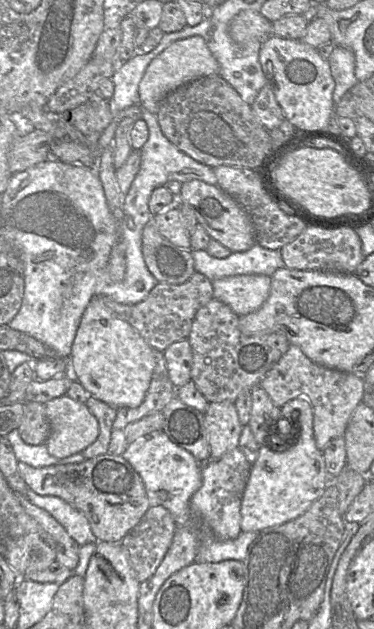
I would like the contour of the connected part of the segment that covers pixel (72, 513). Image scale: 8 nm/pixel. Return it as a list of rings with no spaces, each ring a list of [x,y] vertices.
[[[28,489],[26,497],[29,501],[47,511],[79,545],[98,543],[86,516],[64,500],[56,496],[41,496]]]

